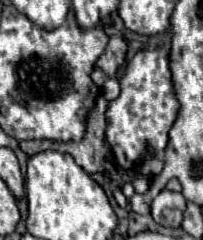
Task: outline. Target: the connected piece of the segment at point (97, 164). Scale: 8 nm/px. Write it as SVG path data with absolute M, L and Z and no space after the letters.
M99 97L93 111L89 113L87 119L87 133L81 143L61 143L61 141L23 141L21 149L31 157L37 155L39 151L59 151L67 153L75 159L79 167L83 167L87 173L103 173L113 167L113 157L111 151L105 143L105 111L107 111L107 101L105 97Z

